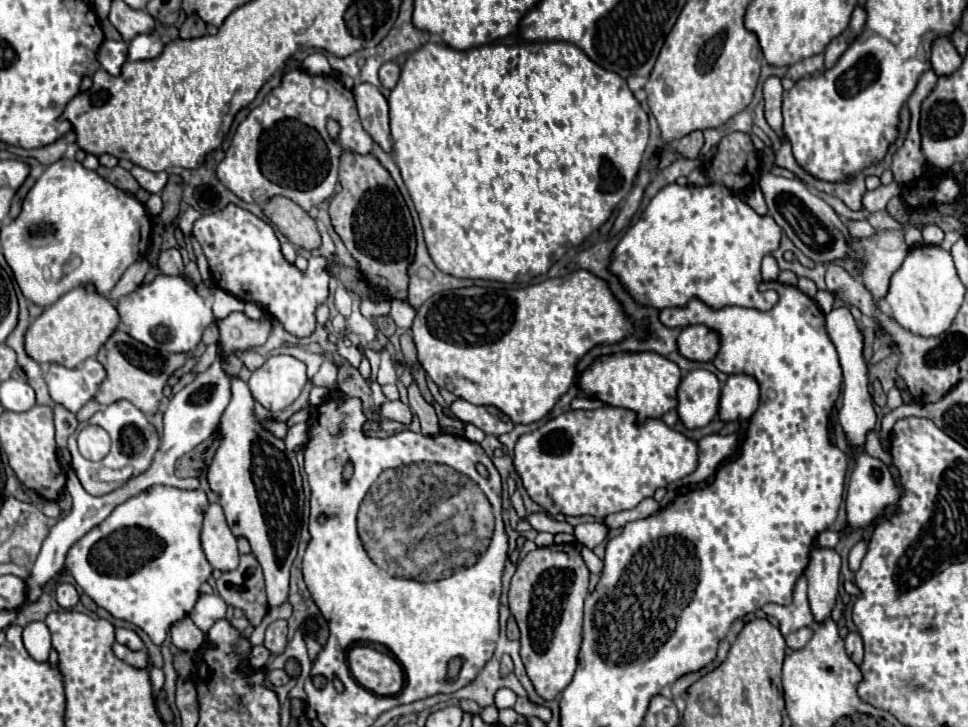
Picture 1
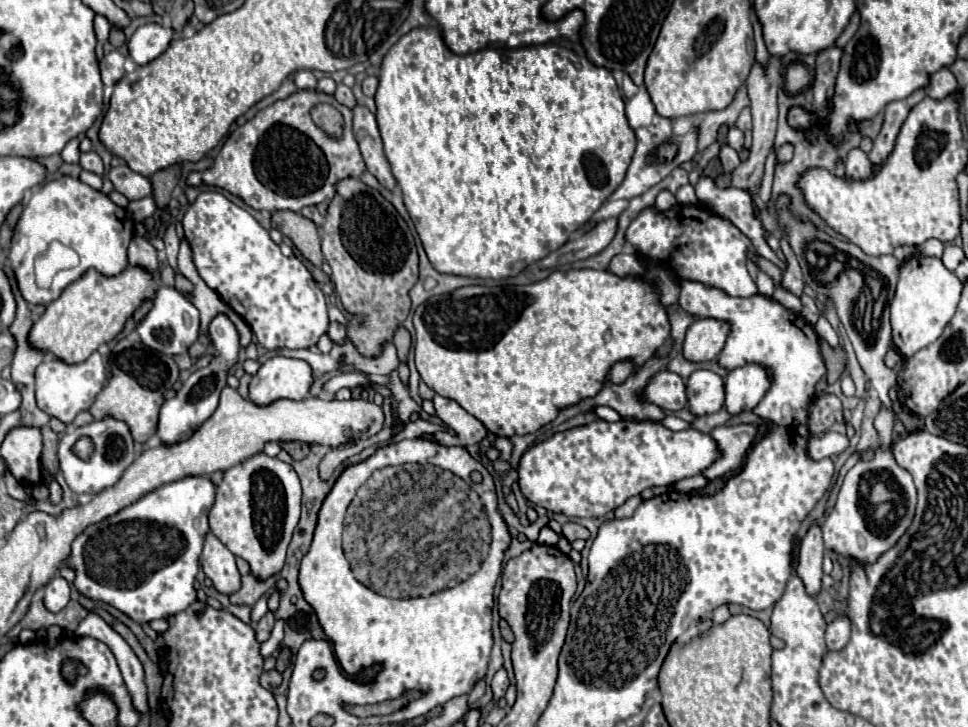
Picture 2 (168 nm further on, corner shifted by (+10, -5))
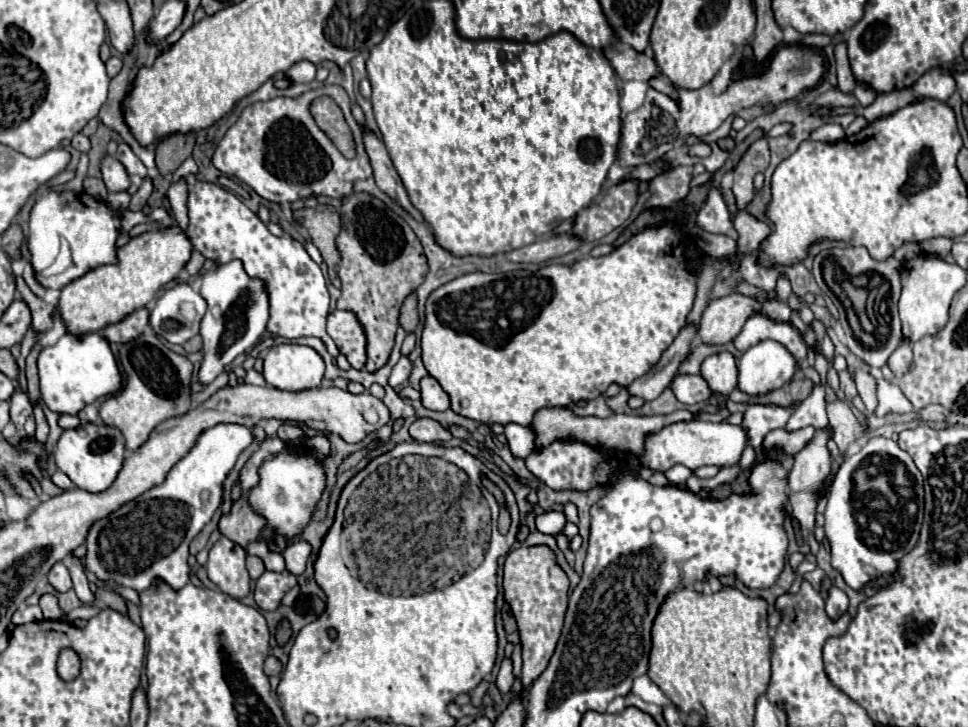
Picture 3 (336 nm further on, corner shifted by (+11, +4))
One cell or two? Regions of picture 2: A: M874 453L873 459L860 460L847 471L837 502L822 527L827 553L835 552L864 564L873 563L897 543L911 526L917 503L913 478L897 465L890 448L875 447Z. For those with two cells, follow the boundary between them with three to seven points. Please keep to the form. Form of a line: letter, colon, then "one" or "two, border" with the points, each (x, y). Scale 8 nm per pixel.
A: one

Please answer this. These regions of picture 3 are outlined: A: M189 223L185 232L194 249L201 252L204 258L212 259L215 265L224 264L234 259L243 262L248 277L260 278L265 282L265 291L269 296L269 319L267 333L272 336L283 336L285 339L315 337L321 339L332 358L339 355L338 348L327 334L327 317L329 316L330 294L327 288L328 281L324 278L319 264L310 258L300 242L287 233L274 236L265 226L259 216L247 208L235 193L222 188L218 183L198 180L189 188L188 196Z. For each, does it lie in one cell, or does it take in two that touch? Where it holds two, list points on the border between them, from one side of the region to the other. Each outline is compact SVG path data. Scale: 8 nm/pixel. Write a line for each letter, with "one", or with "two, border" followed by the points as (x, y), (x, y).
A: one

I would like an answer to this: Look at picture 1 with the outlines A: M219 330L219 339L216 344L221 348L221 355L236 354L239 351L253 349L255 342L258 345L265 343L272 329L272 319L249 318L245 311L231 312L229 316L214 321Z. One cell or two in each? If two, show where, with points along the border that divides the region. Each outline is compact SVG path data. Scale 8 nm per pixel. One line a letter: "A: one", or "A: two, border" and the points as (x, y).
A: one

